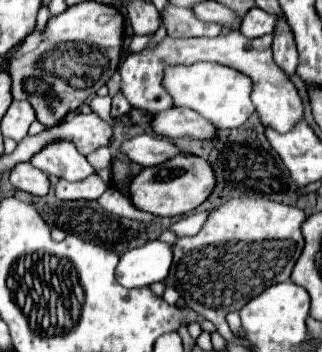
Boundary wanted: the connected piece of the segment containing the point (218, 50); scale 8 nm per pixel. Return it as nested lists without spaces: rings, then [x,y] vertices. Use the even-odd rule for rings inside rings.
[[[230,32],[228,36],[220,34],[216,38],[206,38],[206,36],[172,38],[172,36],[164,36],[164,40],[158,46],[144,48],[142,52],[134,52],[134,54],[126,56],[126,60],[120,66],[120,76],[122,76],[120,90],[126,96],[126,100],[132,104],[132,108],[138,108],[138,110],[144,110],[150,114],[158,114],[158,112],[174,106],[172,96],[162,86],[164,70],[168,66],[180,66],[180,64],[188,66],[188,64],[194,64],[200,60],[218,62],[218,64],[236,68],[238,72],[244,72],[246,76],[252,78],[252,82],[254,82],[252,102],[256,106],[256,112],[260,116],[262,126],[284,134],[284,132],[290,132],[300,120],[304,120],[304,104],[302,104],[298,90],[290,82],[290,78],[274,62],[270,46],[272,46],[272,34],[262,36],[262,38],[254,38],[254,40],[242,36],[240,32]]]

